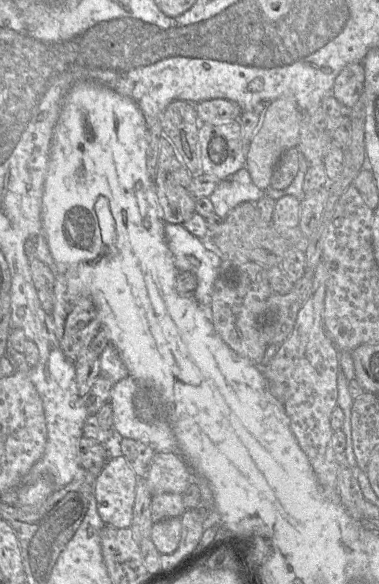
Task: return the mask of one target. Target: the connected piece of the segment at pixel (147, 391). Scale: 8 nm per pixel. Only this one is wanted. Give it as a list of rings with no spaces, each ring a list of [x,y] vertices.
[[[128,375],[113,385],[110,403],[113,409],[113,430],[117,437],[140,441],[156,453],[181,454],[170,421],[169,409],[152,387]]]

